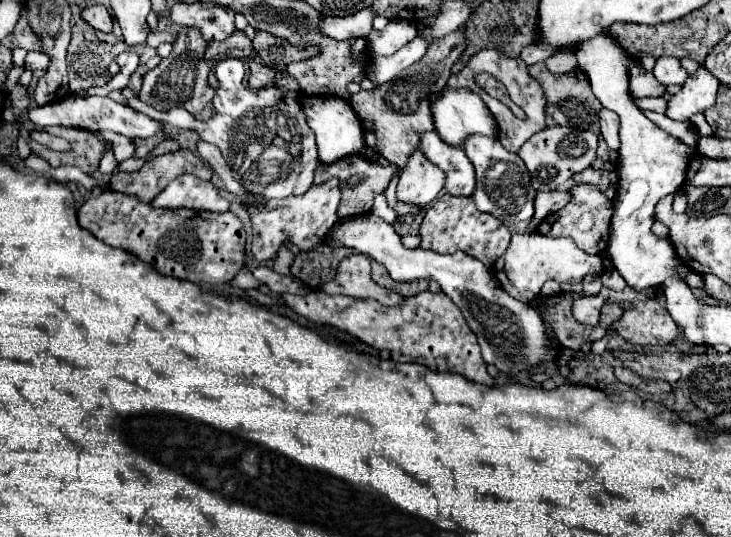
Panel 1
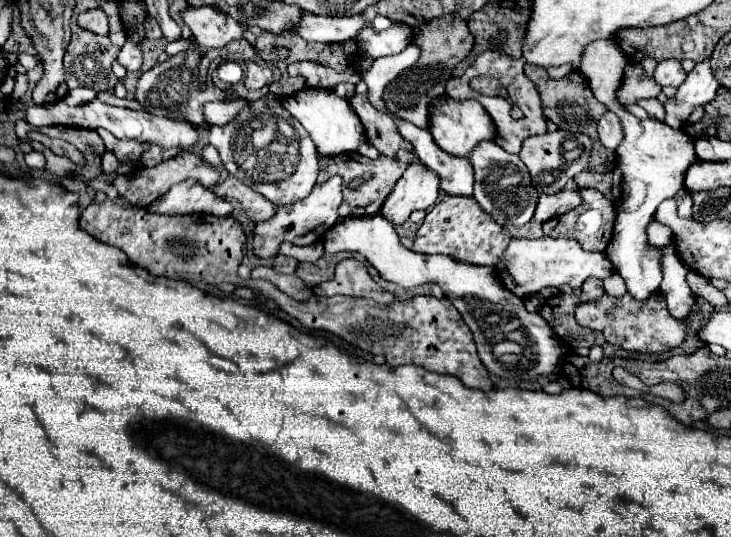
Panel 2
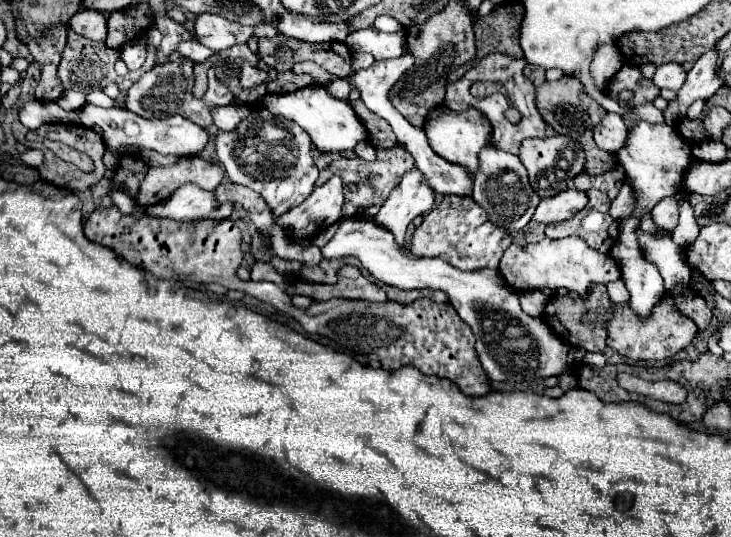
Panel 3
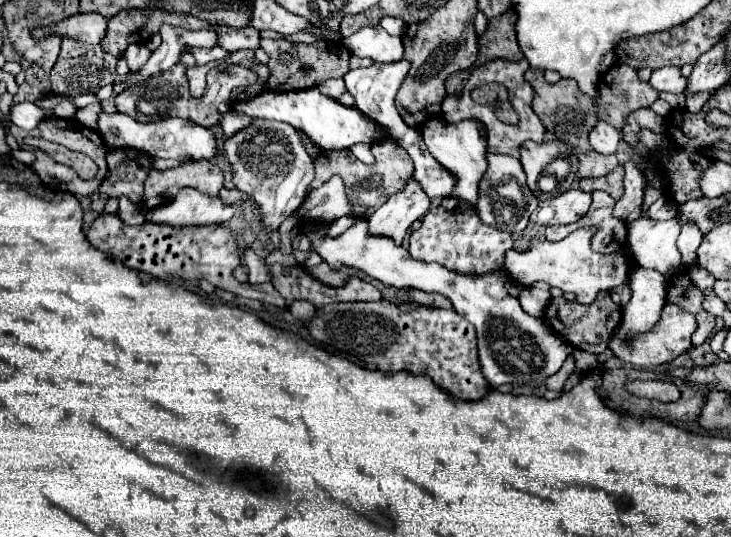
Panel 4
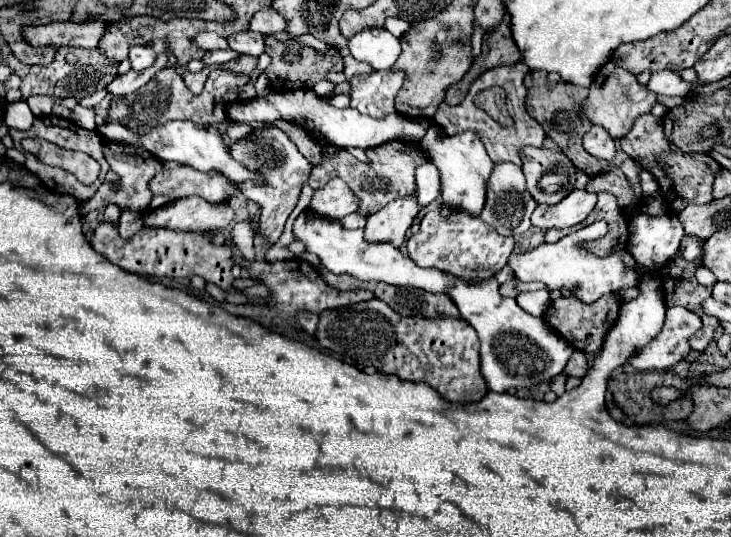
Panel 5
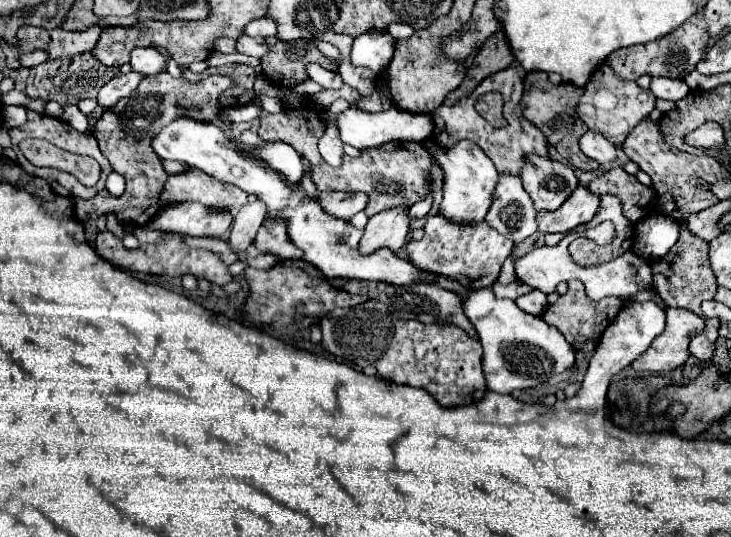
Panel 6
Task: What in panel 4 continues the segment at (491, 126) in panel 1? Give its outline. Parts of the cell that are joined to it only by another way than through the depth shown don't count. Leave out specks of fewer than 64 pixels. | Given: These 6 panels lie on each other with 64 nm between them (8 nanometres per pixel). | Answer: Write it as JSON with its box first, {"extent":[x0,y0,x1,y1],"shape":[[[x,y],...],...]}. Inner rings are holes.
{"extent":[420,118,488,206],"shape":[[[430,118],[420,126],[420,134],[424,138],[424,144],[428,152],[454,176],[456,184],[452,190],[452,196],[476,206],[478,202],[478,184],[482,176],[486,174],[488,162],[486,162],[486,144],[484,144],[484,132],[476,120],[464,120],[464,124],[444,124],[440,118]]]}

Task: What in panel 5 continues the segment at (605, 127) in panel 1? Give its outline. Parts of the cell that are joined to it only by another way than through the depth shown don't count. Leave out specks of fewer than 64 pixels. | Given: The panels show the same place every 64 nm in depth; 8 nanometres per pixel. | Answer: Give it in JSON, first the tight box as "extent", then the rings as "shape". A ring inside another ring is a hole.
{"extent":[582,126,616,160],"shape":[[[592,126],[582,138],[582,146],[588,154],[600,160],[612,160],[616,156],[616,142],[604,132],[604,128]]]}

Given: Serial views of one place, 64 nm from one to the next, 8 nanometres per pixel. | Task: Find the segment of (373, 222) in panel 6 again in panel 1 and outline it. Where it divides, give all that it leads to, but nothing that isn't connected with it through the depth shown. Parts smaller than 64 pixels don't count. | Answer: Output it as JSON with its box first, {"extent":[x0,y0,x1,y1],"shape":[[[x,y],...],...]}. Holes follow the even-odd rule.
{"extent":[396,150,444,206],"shape":[[[416,150],[408,158],[408,164],[398,178],[396,198],[398,202],[410,206],[428,206],[432,200],[438,198],[442,188],[444,188],[444,172],[428,164],[428,160],[420,156],[420,150]]]}

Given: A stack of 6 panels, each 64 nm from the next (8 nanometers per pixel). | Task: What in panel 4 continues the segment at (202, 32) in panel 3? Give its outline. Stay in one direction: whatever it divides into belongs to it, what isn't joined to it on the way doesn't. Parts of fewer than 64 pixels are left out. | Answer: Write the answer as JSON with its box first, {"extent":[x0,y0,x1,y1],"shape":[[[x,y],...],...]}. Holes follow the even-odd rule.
{"extent":[216,26,260,52],"shape":[[[216,26],[216,34],[220,36],[220,46],[236,52],[236,50],[256,50],[260,48],[260,32],[256,28],[228,28],[228,26]]]}

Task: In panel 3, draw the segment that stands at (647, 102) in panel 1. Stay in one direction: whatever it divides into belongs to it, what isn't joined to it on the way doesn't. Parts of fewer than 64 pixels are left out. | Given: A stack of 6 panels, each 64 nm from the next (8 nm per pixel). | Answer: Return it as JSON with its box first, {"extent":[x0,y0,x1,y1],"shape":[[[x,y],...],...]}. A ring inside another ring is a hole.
{"extent":[622,104,664,132],"shape":[[[642,104],[642,106],[636,106],[632,108],[630,114],[624,114],[622,116],[628,132],[638,124],[638,122],[650,122],[650,124],[664,124],[664,114],[654,108],[652,104]]]}

